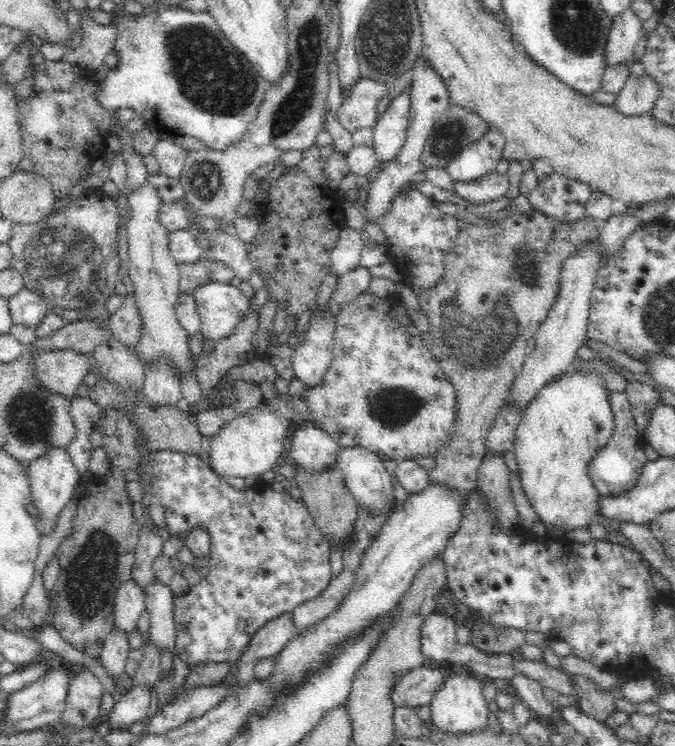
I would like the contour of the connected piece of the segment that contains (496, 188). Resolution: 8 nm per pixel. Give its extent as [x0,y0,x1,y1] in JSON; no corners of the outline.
[452,171,510,204]

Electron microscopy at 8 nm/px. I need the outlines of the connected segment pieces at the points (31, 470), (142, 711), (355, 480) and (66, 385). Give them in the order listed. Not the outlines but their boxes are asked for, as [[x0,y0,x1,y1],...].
[[26,448,80,536],[102,685,154,730],[337,447,396,516],[35,349,94,393]]

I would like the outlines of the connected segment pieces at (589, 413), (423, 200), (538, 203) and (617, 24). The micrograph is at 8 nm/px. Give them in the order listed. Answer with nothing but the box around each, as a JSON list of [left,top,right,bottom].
[[513,371,620,534],[378,186,460,295],[526,158,590,222],[606,6,644,64]]

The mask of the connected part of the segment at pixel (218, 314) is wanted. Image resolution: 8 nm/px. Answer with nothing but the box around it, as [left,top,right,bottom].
[193,281,251,341]

